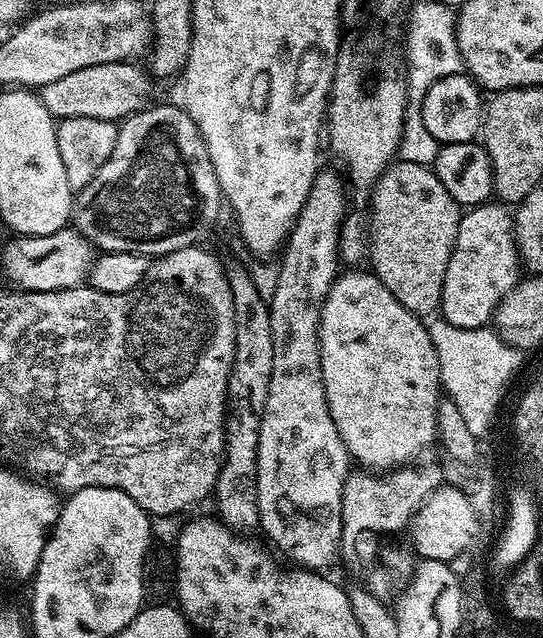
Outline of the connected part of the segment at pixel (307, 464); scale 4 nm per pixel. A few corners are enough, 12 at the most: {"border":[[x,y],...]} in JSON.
{"border":[[323,168],[268,302],[258,523],[291,566],[339,560],[352,458],[320,371],[343,178]]}

